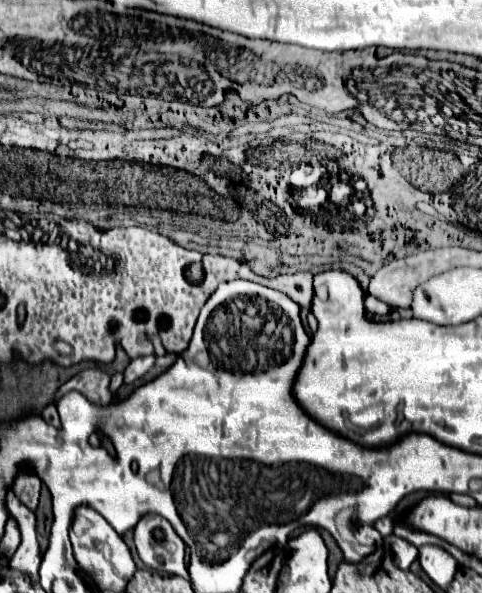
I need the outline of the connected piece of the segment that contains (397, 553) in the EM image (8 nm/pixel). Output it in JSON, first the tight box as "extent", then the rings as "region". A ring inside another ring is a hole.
{"extent":[385,534,417,570],"region":[[[393,534],[385,538],[385,544],[391,548],[391,552],[395,556],[395,566],[401,570],[409,570],[409,566],[417,558],[417,548],[411,548],[411,544],[407,544],[405,540],[399,540]]]}

